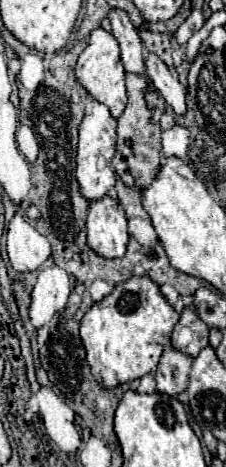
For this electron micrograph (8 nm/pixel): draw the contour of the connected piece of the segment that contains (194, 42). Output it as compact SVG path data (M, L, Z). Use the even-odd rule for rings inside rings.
M204 25L200 31L196 31L196 33L194 33L194 35L188 39L188 43L186 43L186 49L188 49L186 59L188 59L188 61L194 61L194 59L196 59L202 39L206 39L208 35L210 35L210 27L208 27L208 25Z

